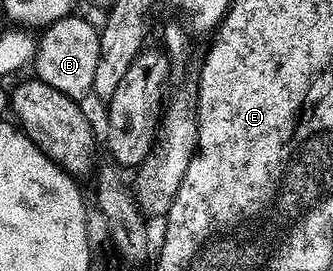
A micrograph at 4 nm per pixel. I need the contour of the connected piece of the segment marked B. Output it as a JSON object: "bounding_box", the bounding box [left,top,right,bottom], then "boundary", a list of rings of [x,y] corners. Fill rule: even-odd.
{"bounding_box":[33,16,100,102],"boundary":[[[65,16],[44,30],[45,35],[38,42],[33,70],[38,80],[49,83],[49,87],[61,91],[61,95],[69,95],[75,101],[82,102],[83,96],[93,90],[93,75],[97,72],[99,58],[100,30],[96,26],[94,29],[85,18],[75,16]]]}

